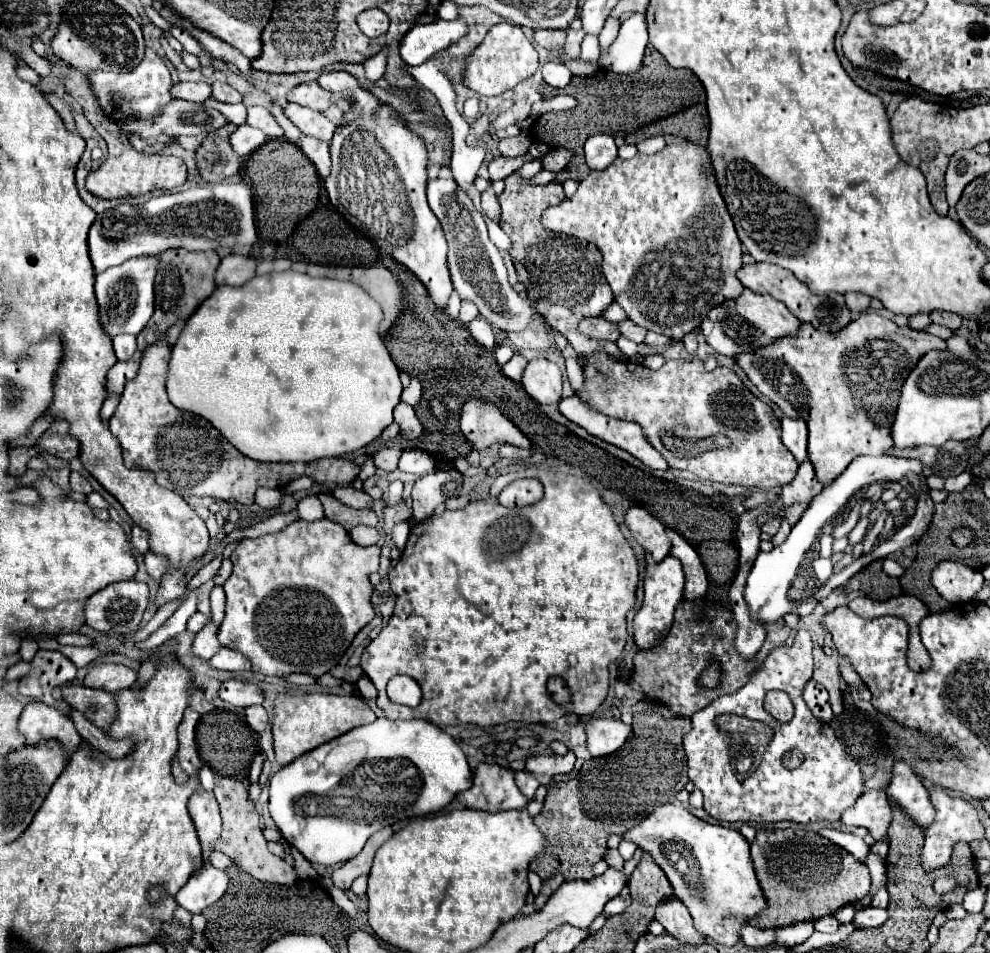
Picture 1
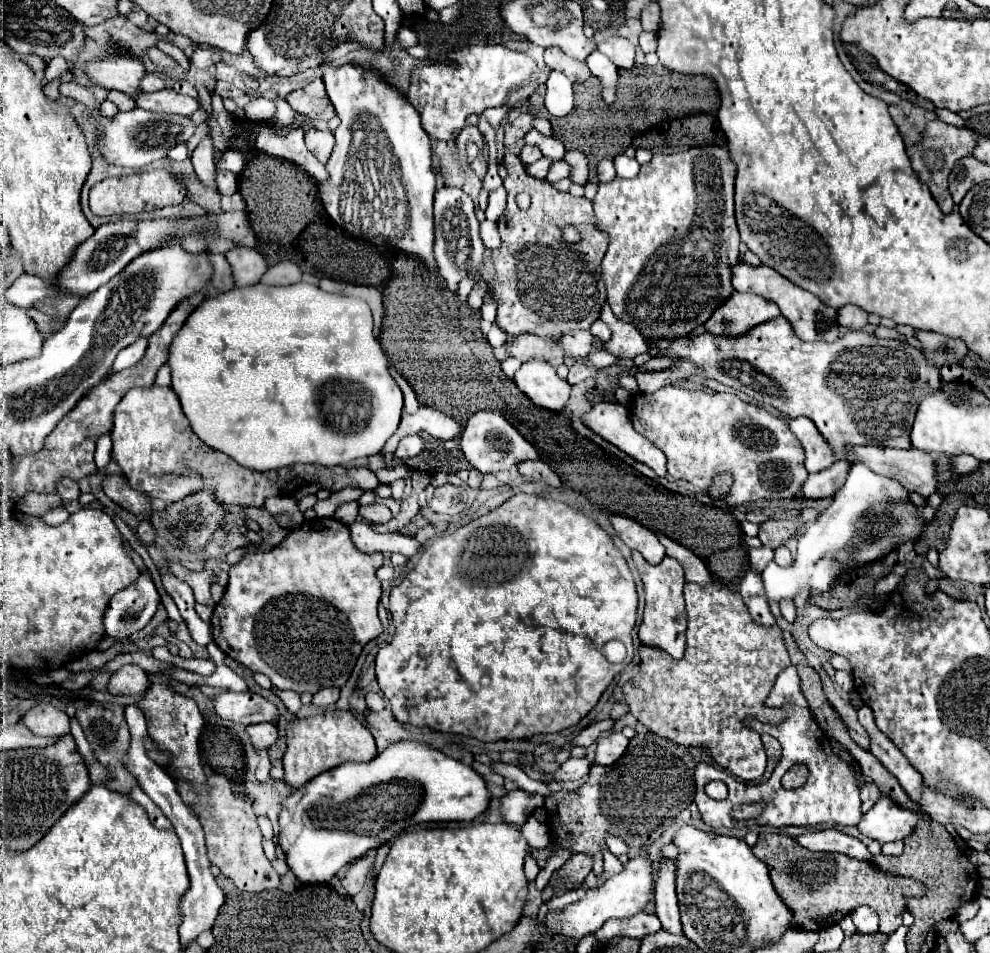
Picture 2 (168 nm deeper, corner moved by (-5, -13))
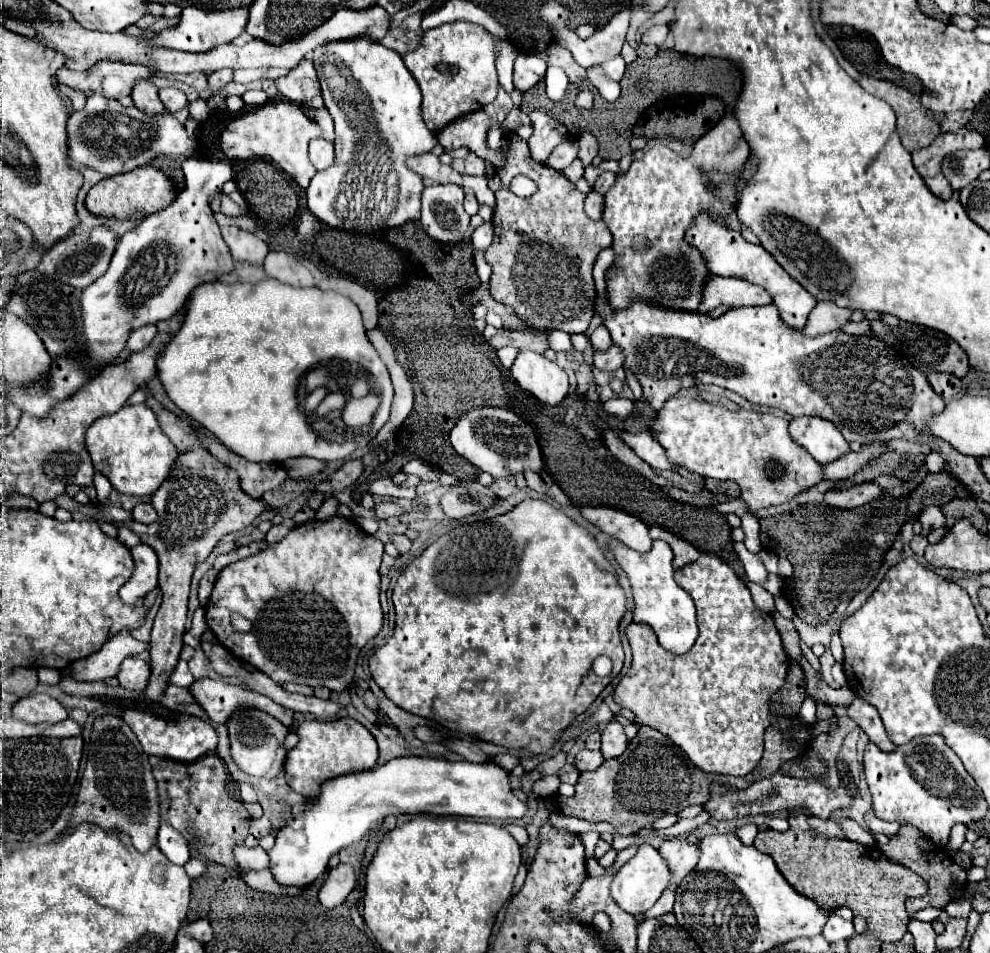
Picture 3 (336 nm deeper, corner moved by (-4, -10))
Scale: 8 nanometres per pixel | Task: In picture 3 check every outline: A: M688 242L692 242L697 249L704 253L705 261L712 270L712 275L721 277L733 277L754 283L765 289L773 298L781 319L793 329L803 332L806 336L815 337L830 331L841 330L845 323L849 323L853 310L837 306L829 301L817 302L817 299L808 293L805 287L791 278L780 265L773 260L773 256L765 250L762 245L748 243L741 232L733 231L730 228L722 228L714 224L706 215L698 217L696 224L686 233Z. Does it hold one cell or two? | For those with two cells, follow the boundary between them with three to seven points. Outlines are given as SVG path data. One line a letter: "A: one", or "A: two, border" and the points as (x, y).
A: two, border (818, 302), (810, 310), (806, 323), (801, 329), (802, 331)

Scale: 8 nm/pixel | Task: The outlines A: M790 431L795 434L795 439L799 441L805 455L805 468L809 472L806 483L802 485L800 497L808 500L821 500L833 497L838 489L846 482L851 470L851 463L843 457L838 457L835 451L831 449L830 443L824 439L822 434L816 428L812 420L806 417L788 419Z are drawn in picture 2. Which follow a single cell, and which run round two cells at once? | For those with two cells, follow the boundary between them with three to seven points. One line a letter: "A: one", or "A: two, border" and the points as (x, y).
A: two, border (836, 457), (834, 462), (828, 467), (809, 474)

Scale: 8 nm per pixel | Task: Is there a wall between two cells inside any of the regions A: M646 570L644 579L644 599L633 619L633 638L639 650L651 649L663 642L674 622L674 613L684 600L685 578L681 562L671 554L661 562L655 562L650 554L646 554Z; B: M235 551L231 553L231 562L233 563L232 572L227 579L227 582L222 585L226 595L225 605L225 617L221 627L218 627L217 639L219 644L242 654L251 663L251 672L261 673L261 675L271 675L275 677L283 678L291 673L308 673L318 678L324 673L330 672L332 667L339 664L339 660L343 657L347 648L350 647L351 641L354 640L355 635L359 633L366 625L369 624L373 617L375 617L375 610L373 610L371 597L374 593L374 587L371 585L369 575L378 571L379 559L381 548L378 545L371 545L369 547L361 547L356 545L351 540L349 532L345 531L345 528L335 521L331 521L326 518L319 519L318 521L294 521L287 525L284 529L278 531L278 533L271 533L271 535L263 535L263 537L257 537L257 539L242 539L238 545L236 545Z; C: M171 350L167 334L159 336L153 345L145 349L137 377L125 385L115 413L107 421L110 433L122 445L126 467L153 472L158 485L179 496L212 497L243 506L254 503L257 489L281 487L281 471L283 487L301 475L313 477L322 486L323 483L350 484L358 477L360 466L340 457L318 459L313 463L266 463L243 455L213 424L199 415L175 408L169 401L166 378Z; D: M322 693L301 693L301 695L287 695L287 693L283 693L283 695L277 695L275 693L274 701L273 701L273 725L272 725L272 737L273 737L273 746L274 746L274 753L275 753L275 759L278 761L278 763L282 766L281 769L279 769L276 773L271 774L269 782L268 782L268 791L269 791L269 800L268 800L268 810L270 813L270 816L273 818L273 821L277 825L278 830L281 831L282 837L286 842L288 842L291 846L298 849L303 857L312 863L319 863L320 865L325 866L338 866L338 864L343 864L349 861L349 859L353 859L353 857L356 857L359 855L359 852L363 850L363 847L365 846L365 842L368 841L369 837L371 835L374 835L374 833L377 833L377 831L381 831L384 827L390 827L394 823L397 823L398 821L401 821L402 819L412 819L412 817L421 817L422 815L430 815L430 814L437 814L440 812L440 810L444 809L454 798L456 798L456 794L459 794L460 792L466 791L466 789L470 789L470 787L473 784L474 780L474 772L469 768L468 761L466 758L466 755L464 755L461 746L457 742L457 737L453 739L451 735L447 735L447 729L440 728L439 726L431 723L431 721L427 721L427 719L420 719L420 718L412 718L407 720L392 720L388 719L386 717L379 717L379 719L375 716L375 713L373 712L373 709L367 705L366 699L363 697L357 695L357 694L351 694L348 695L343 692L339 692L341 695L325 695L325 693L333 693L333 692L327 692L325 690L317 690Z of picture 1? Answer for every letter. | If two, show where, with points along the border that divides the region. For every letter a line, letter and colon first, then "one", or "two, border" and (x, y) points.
A: one
B: one
C: one
D: two, border (377, 719), (366, 724), (354, 726), (282, 766)

